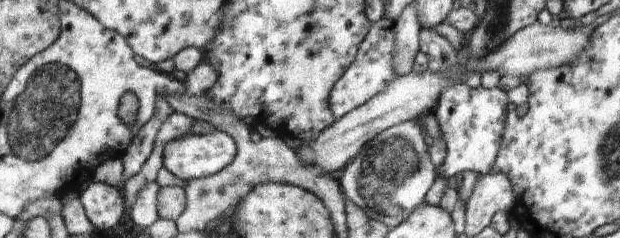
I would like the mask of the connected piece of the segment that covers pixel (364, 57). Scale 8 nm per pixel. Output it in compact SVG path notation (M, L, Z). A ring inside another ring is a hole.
M383 18L372 24L370 32L358 45L355 60L345 69L343 76L337 80L329 94L329 108L336 119L345 117L351 110L365 104L371 97L377 96L398 76L391 66L393 50L395 50L395 33L393 32L394 22Z

